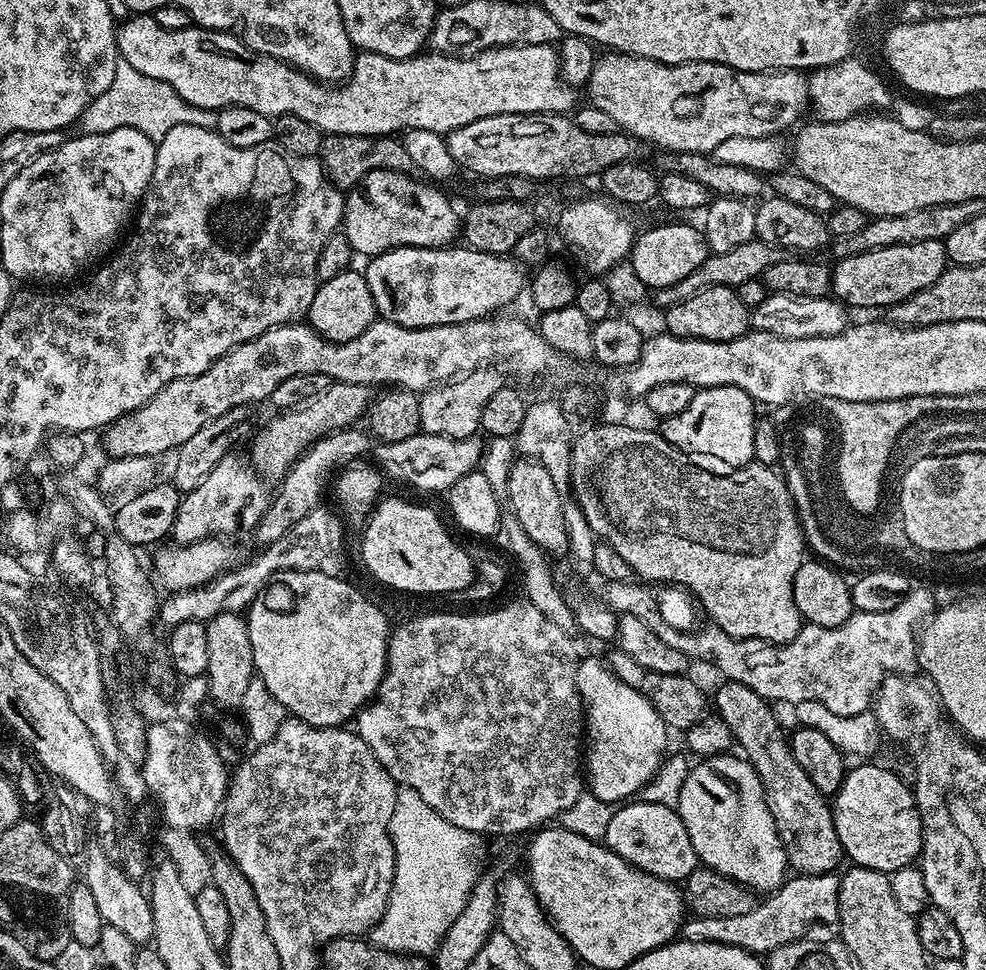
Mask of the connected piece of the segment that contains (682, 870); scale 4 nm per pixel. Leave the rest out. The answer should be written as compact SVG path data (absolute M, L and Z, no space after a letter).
M628 802L617 807L602 840L627 864L663 880L683 882L698 866L694 846L690 846L690 834L686 834L680 813L664 805Z

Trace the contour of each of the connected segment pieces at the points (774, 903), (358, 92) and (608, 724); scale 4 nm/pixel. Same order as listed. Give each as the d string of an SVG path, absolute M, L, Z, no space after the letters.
M796 874L793 877L793 880L792 877L785 879L775 892L765 895L752 907L750 914L738 914L731 918L701 916L685 919L678 933L679 939L729 944L757 954L767 954L778 946L808 937L814 940L825 939L829 935L828 928L836 930L840 927L838 910L840 876Z
M152 14L129 15L116 29L116 50L119 59L130 62L130 66L134 66L134 70L138 70L138 74L146 74L146 78L158 78L158 82L166 82L183 100L199 108L219 110L229 108L230 106L246 106L250 110L258 110L258 114L266 114L273 118L278 116L297 116L298 118L306 118L306 122L318 126L321 132L334 136L390 136L403 133L409 128L434 130L441 134L447 134L458 130L462 126L466 126L470 122L478 122L478 118L486 118L494 114L514 114L515 112L555 112L557 114L568 114L573 111L574 105L577 103L577 101L575 102L576 96L572 93L575 92L573 85L565 84L560 79L560 57L557 49L550 44L511 44L505 48L491 48L485 52L479 52L476 56L458 57L442 56L439 54L427 54L428 56L424 56L425 54L417 54L411 56L408 60L395 60L382 54L360 52L352 67L351 76L339 86L333 86L328 82L321 82L315 76L301 72L293 64L287 64L284 60L276 60L272 56L264 55L263 52L256 52L252 48L245 46L241 42L240 37L233 36L231 32L219 32L213 28L201 28L199 26L183 28L182 30L166 30L162 26L158 26L156 17Z
M581 659L576 665L576 681L578 682L578 690L580 691L580 703L586 713L586 784L590 789L590 792L597 796L598 799L604 800L611 806L616 806L621 802L627 801L629 798L635 797L643 790L644 786L650 783L652 776L659 771L661 765L666 759L666 751L664 752L664 747L668 744L668 735L670 735L670 732L666 725L662 722L662 718L658 714L658 710L654 710L654 706L650 706L648 699L642 694L638 694L638 690L634 690L630 686L626 686L626 682L619 680L603 659Z

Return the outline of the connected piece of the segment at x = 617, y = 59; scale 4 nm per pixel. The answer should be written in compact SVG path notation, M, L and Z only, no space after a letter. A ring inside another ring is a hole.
M615 50L597 55L596 65L588 78L586 91L591 107L606 110L617 129L641 142L653 140L669 153L703 152L712 154L726 138L762 138L784 134L784 131L810 108L808 79L800 70L747 72L718 62L695 60L689 64L663 64L650 58L631 56Z

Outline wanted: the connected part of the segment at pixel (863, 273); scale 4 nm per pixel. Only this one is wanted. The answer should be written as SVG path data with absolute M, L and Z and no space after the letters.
M942 240L886 246L847 256L845 260L839 261L832 268L832 292L835 299L853 309L856 307L887 310L891 304L909 300L911 296L918 294L918 290L926 290L926 286L933 284L949 264Z

